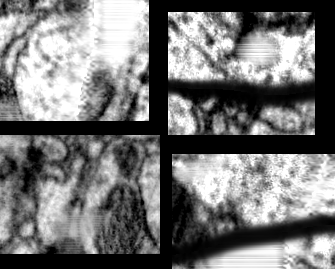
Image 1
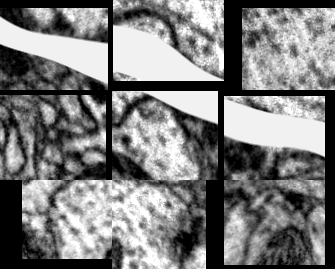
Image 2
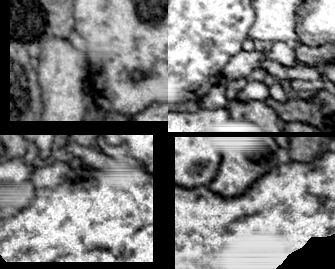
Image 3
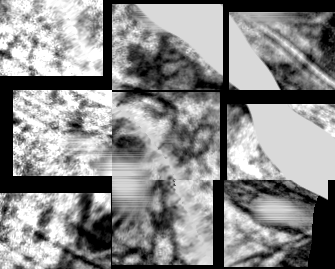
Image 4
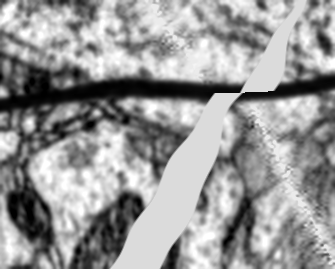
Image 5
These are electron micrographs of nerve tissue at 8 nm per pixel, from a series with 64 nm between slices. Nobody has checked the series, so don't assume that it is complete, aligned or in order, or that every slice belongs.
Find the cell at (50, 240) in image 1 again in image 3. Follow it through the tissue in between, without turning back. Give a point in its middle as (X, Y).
(62, 70)

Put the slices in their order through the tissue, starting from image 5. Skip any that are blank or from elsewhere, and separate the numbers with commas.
5, 4, 3, 2, 1

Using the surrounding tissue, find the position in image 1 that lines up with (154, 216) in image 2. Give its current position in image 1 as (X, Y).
(0, 157)

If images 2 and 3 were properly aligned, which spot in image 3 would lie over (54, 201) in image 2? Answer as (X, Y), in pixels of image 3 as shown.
(245, 11)

